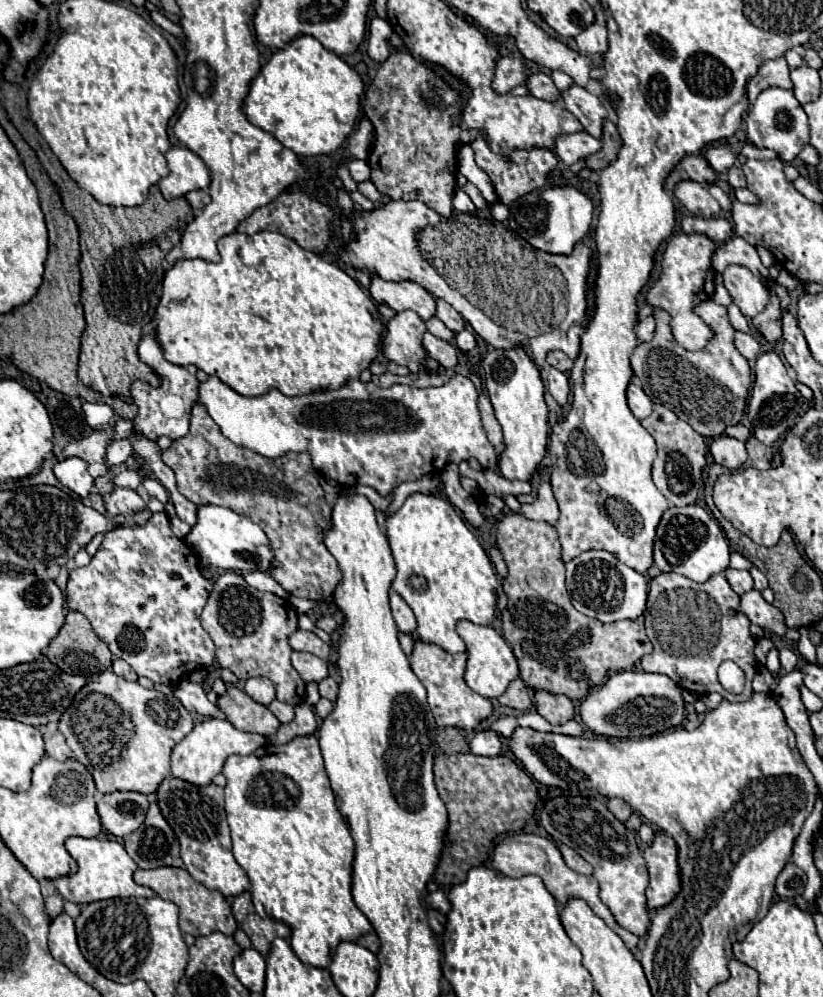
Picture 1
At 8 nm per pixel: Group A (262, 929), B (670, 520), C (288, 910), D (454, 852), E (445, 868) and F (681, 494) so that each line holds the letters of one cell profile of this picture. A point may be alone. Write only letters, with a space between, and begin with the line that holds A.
A
B
C
D E
F

